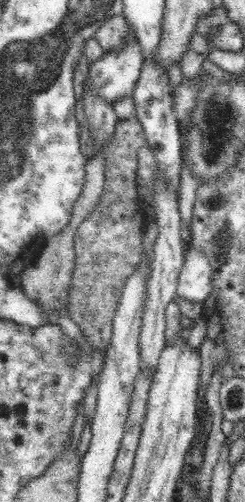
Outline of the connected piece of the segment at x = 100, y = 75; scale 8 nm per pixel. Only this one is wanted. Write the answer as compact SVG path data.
M129 26L127 40L120 51L106 52L94 64L89 65L88 80L92 90L110 105L116 99L132 95L144 63L139 42Z

